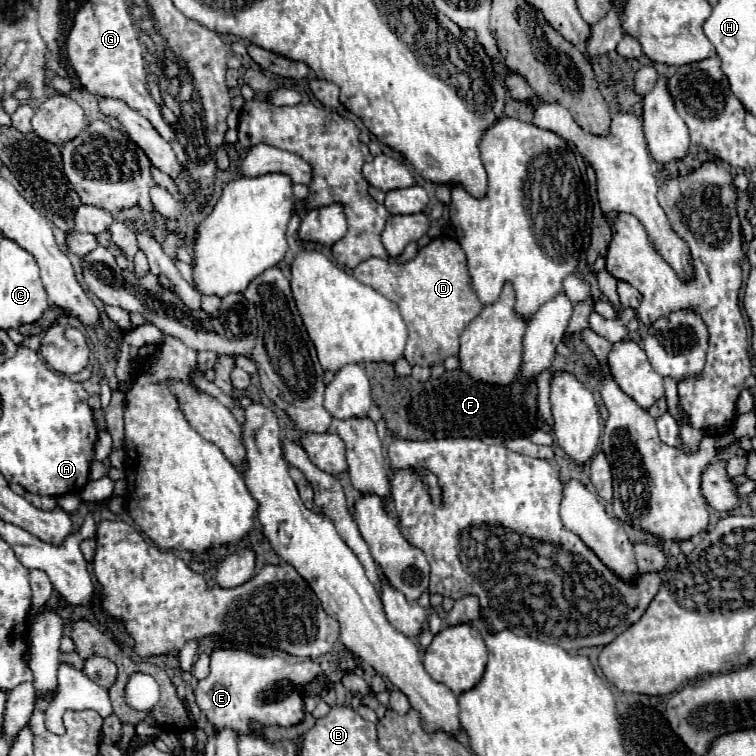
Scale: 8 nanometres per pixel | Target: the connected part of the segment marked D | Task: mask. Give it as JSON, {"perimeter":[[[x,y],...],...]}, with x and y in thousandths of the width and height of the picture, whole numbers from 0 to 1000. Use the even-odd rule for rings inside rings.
{"perimeter":[[[590,311],[571,316],[537,348],[489,340],[468,356],[468,366],[529,406],[532,422],[540,433],[534,472],[542,483],[574,483],[595,470],[606,470],[608,440],[640,406],[624,382],[624,366],[611,327]]]}

